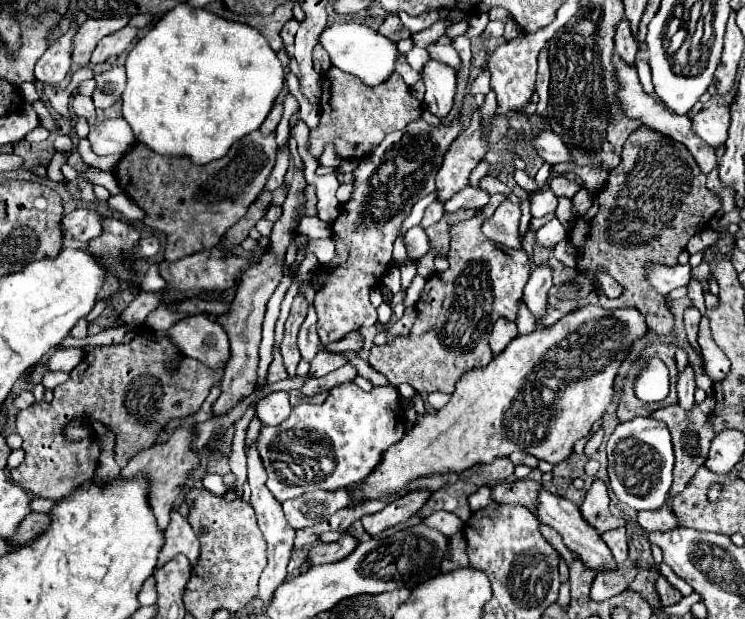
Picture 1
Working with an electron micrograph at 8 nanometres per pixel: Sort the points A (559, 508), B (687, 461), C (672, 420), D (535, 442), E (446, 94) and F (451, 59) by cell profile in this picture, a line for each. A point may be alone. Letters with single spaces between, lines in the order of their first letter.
A
B C
D
E
F

